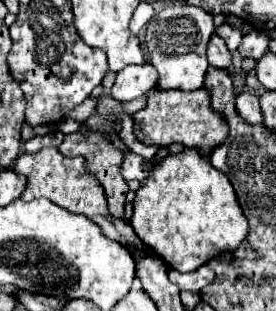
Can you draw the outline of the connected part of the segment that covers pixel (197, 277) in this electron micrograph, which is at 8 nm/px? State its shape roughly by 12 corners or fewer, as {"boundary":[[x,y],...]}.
{"boundary":[[203,265],[191,273],[169,271],[179,289],[201,291],[215,273]]}

